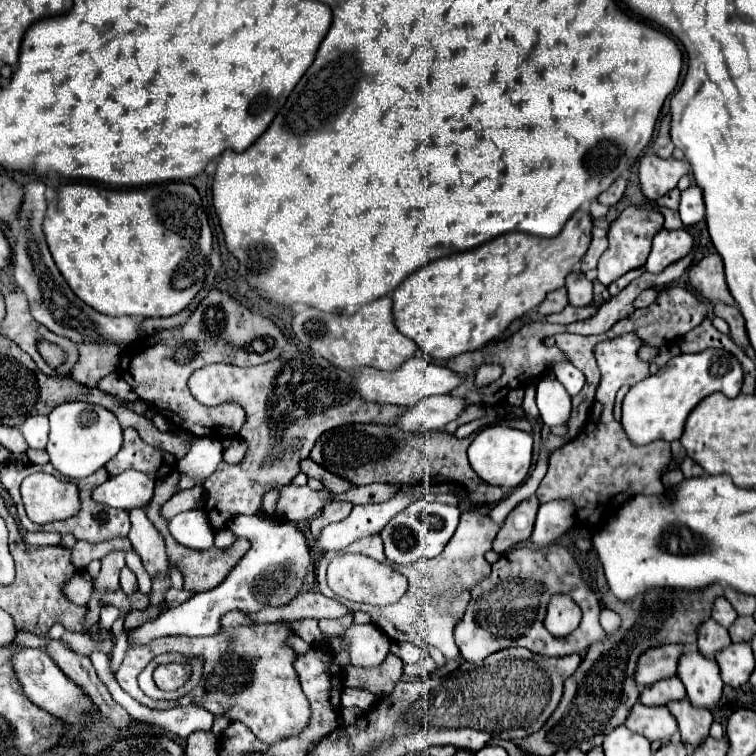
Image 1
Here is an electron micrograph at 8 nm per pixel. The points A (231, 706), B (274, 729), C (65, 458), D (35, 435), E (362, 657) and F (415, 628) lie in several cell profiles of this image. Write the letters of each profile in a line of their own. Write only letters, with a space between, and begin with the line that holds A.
A B
C
D
E
F

